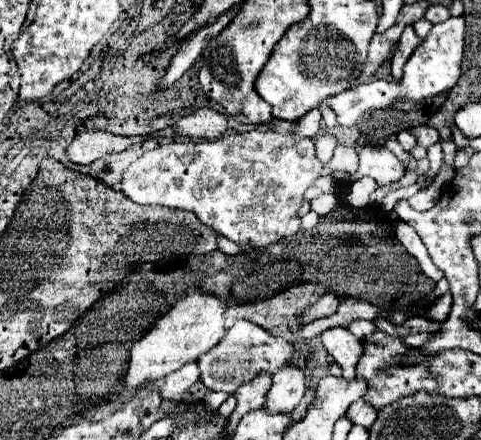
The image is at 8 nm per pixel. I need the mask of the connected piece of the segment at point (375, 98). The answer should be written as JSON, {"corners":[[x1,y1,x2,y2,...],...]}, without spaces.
{"corners":[[449,17,447,21,433,25,429,35,415,47,415,53,409,57,409,61,405,65,401,81,375,79,369,83,361,83,353,89,347,89,347,91,327,99,327,105,333,107,333,111,337,113,337,121,341,125,351,127,357,123,357,119,363,117,363,113,387,109,399,101,423,103,443,91,449,91,459,81,463,45,465,45,465,21,463,21,463,17]]}

